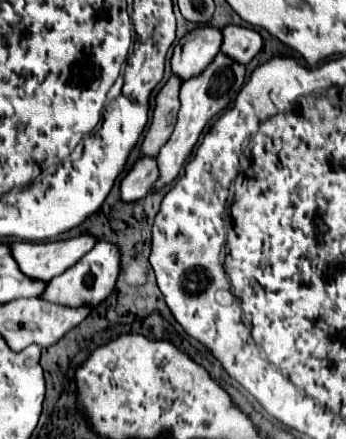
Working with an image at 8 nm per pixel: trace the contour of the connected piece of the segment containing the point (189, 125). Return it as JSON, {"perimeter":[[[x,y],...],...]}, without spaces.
{"perimeter":[[[217,53],[217,59],[213,59],[213,63],[209,63],[209,67],[205,67],[205,71],[201,71],[201,75],[193,75],[193,79],[187,79],[183,85],[181,85],[181,93],[179,93],[179,99],[181,99],[181,109],[179,109],[179,115],[177,115],[177,125],[175,125],[175,131],[173,135],[169,137],[169,141],[161,147],[159,155],[157,155],[157,161],[159,161],[159,181],[155,183],[153,191],[159,191],[163,185],[171,183],[185,159],[189,157],[191,149],[195,147],[203,127],[223,109],[227,109],[231,105],[231,101],[237,97],[237,93],[241,91],[245,83],[245,65]]]}

